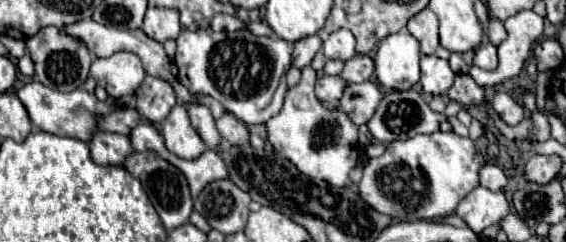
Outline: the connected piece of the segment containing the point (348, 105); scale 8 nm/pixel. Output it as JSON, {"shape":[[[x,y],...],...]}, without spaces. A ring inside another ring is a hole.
{"shape":[[[361,82],[361,84],[347,84],[343,90],[343,96],[339,100],[339,108],[351,118],[353,124],[367,124],[367,120],[373,116],[373,112],[379,106],[381,90],[373,82]]]}

